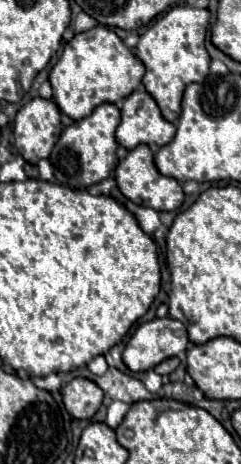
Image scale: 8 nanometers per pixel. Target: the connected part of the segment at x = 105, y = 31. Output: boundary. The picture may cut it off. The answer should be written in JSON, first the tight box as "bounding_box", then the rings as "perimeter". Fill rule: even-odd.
{"bounding_box":[50,24,144,120],"perimeter":[[[98,24],[86,32],[76,34],[62,50],[60,60],[50,72],[54,102],[72,120],[86,118],[102,102],[118,102],[134,92],[144,76],[144,64],[134,52],[116,36],[114,30]]]}

